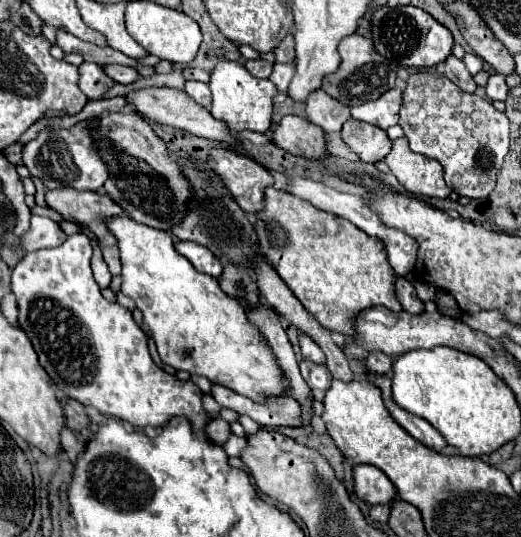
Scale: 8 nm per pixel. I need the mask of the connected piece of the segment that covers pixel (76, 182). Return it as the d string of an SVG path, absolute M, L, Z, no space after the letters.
M85 120L75 124L73 128L43 128L31 142L23 148L23 164L29 168L33 178L39 178L45 188L77 188L77 190L97 190L109 178L109 170L101 156L97 154L97 146L93 146L93 126L97 120Z

